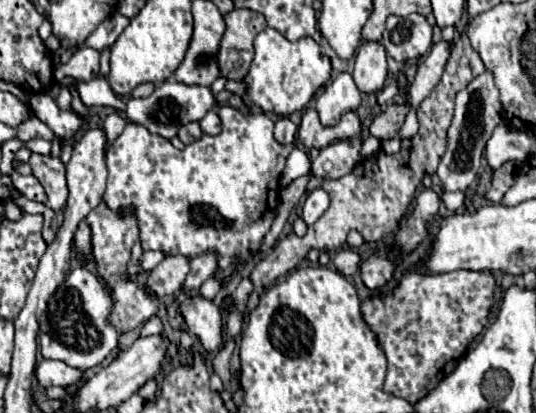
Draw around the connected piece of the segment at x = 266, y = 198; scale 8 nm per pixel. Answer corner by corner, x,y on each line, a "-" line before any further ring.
221,106
219,108
219,118
221,118
221,132
217,136
207,136
203,134
201,140
195,140
193,144
187,144
185,150
177,150
169,140
149,134
147,128
129,122
127,128
123,130
123,134
111,144
111,148
107,150
107,170
109,170
109,178
107,178
107,190
103,194
103,202
117,212
119,216
129,214
129,210
133,208
133,216
137,218
137,226
139,226
139,238
141,238
141,246
143,250
159,250
165,256
185,256
185,258
195,258
207,252
213,252
217,256
217,272
215,278
217,280
225,280
229,276
233,276
237,272
239,264
247,264
253,260
255,254
259,254
259,248
263,244
265,234
271,230
271,224
277,218
277,206
279,206
279,178
281,172
285,168
285,158
289,156
289,152
293,150
293,146
281,146
275,138
273,138
273,120
267,118
265,114
241,114
237,108
231,106

